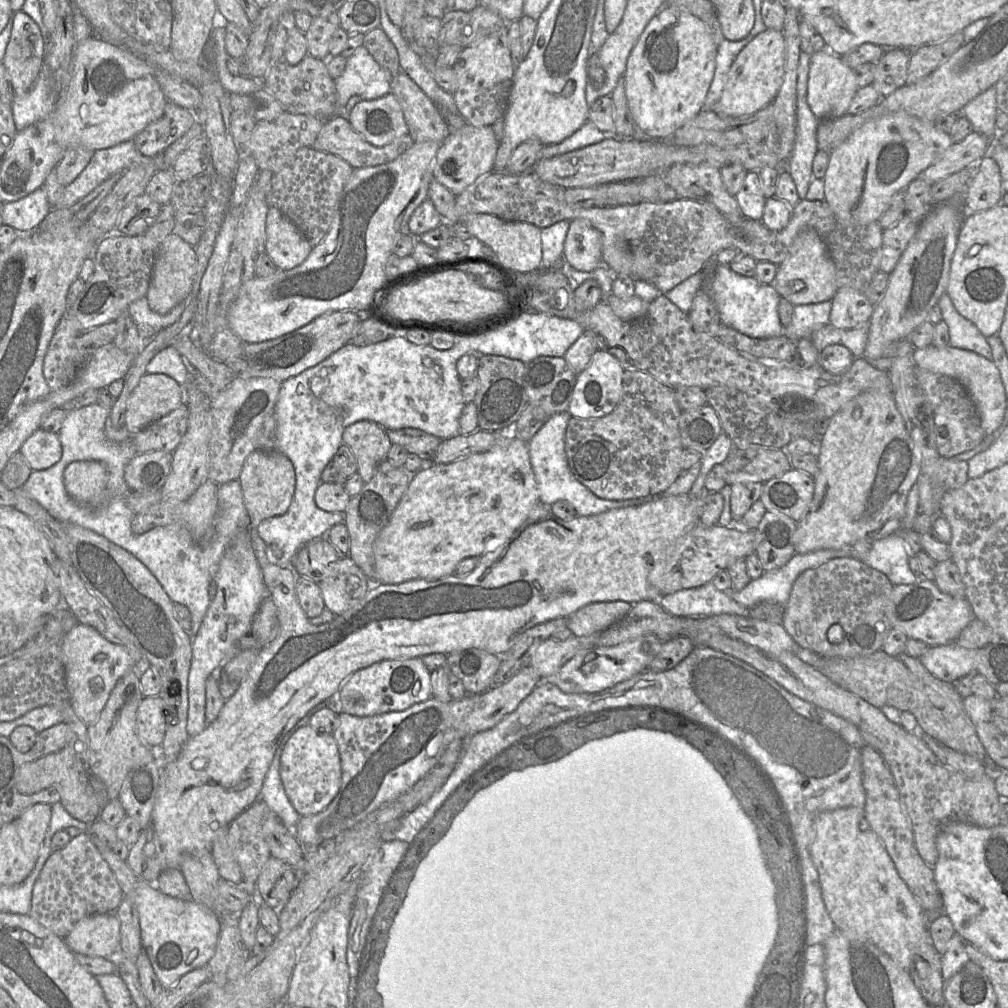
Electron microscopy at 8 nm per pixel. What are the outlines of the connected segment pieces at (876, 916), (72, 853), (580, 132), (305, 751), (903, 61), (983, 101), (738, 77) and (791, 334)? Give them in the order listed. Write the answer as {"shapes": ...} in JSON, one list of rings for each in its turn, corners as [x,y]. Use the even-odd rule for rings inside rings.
{"shapes":[[[[847,807],[818,815],[814,822],[811,858],[818,872],[826,909],[835,931],[848,937],[876,945],[899,966],[909,971],[916,959],[923,959],[941,972],[941,956],[935,949],[928,930],[930,918],[921,908],[906,883],[902,880],[879,836],[869,827],[864,808]]],[[[83,831],[49,855],[33,886],[28,914],[57,936],[65,938],[82,918],[98,913],[114,913],[123,897],[113,871],[93,843],[93,838]]],[[[587,121],[560,143],[544,146],[541,150],[541,159],[551,158],[602,142],[607,136],[608,135],[600,131],[594,123]]],[[[309,725],[296,730],[282,751],[280,777],[287,797],[300,816],[314,815],[324,810],[341,786],[341,761],[333,735],[317,732]]],[[[887,49],[875,63],[876,69],[871,85],[882,97],[890,95],[906,84],[909,56],[909,52],[904,49]]],[[[995,85],[969,101],[958,116],[964,116],[969,120],[976,131],[989,140],[996,140],[998,132],[995,127],[996,114],[996,89]]],[[[767,28],[756,35],[736,56],[718,102],[712,111],[720,116],[744,117],[770,104],[784,79],[784,37],[782,31]]],[[[831,300],[793,306],[792,320],[784,327],[785,336],[793,341],[811,337],[812,333],[829,324]]]]}

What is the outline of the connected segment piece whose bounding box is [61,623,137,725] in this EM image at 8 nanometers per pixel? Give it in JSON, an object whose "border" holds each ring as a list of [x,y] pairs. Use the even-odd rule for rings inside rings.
{"border":[[[82,623],[63,636],[61,651],[72,708],[86,725],[91,725],[98,719],[117,682],[137,666],[124,647],[108,641],[96,629]]]}

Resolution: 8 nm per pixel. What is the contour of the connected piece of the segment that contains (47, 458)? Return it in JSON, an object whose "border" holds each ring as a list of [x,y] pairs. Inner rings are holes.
{"border":[[[38,429],[25,440],[19,452],[32,470],[44,470],[61,459],[62,446],[58,433]]]}

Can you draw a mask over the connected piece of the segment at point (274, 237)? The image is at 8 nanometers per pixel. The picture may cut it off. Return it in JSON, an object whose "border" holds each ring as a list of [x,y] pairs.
{"border":[[[270,206],[266,216],[265,252],[280,270],[291,270],[302,264],[313,246],[295,224],[278,208]]]}

